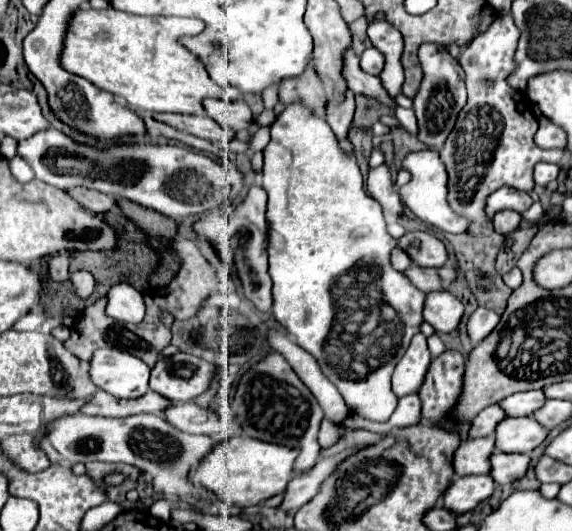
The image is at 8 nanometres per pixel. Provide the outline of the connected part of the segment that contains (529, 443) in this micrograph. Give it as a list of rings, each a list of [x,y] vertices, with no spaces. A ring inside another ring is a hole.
[[[533,418],[501,420],[495,428],[495,450],[527,454],[543,442],[547,432]]]

